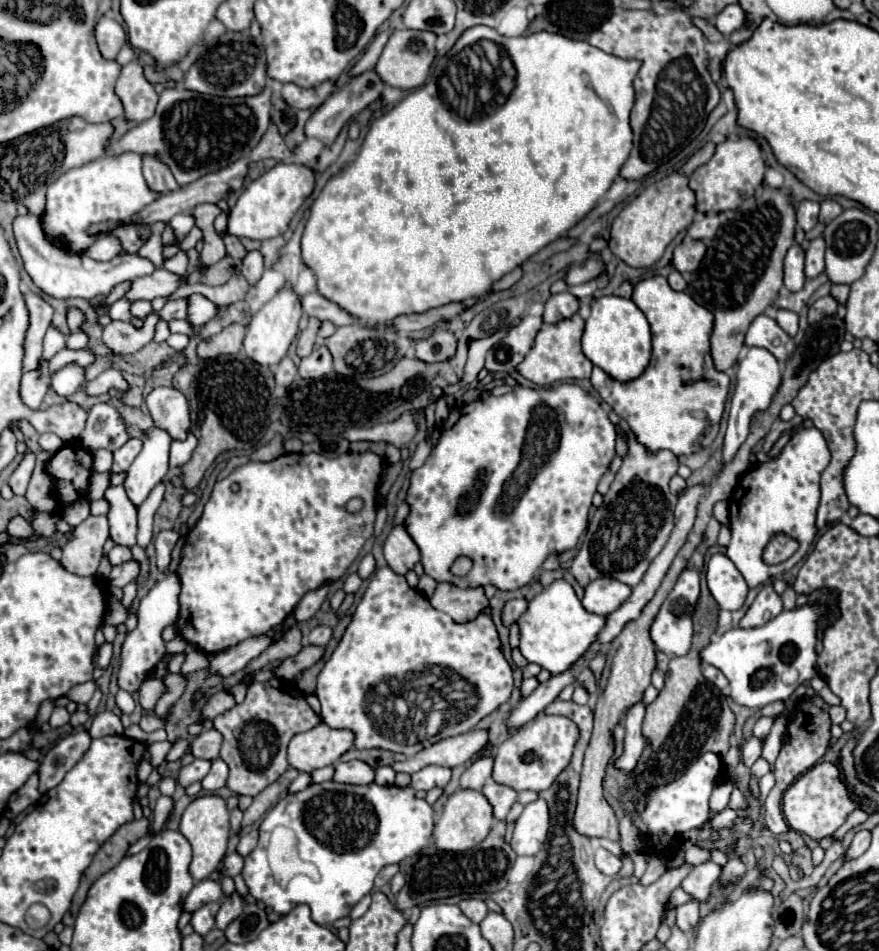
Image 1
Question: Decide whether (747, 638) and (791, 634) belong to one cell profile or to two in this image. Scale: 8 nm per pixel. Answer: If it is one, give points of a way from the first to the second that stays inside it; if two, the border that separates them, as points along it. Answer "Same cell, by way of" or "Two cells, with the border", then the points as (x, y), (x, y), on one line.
Same cell, by way of (769, 633)

